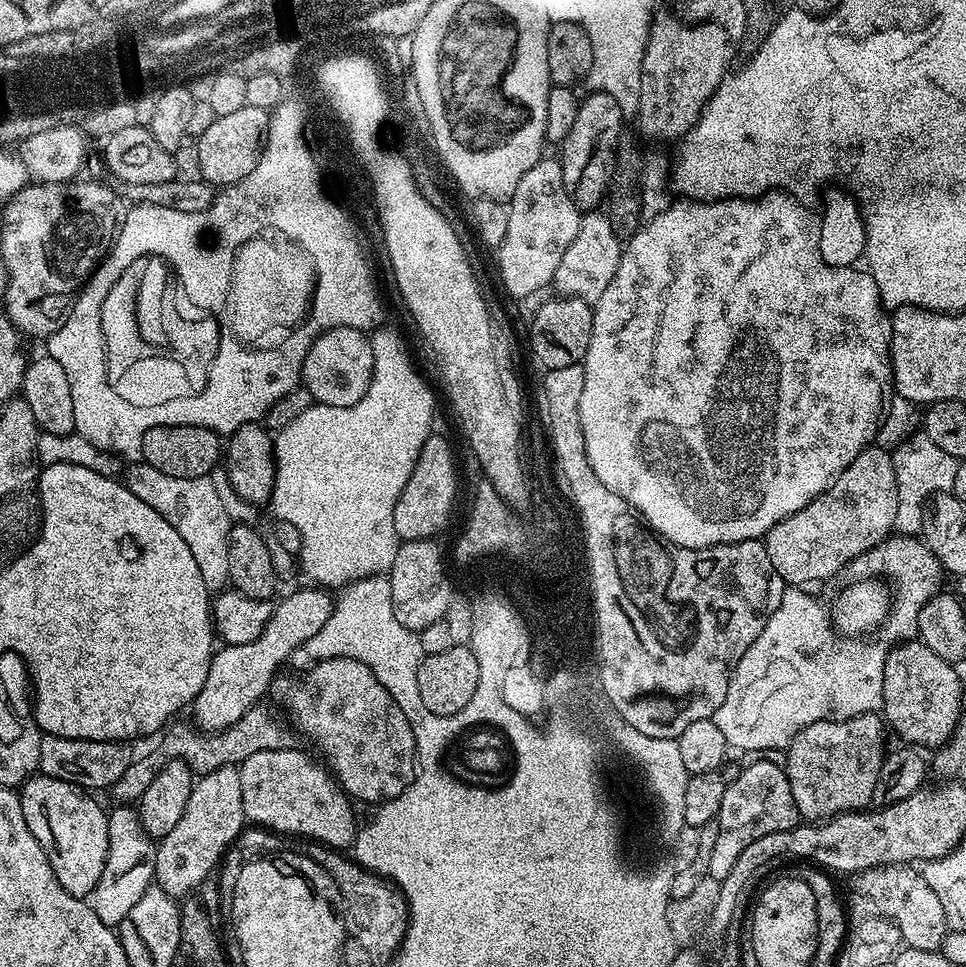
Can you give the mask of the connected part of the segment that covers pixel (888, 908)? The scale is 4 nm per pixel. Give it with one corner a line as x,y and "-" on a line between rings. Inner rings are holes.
885,864
861,871
855,877
856,888
873,904
875,911
892,920
910,946
918,950
937,951
950,931
950,921
938,894
930,890
926,878
915,867
906,864

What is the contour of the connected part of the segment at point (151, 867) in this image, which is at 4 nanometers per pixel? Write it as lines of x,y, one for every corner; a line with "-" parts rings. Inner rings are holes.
116,806
113,812
108,816
108,857
106,866
102,870
102,878
98,878
98,886
92,891
90,903
94,914
102,918
109,926
119,926
122,918
130,914
130,909
138,903
138,898
146,894
148,888
153,887
156,879
156,850
157,845
153,837
148,835
144,829
144,822
140,819
139,811
132,806

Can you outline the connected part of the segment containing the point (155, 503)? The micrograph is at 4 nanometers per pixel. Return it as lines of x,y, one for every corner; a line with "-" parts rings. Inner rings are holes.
143,462
129,465
124,474
124,483
128,489
142,502
158,511
181,534
182,540
194,555
208,592
218,594
230,582
229,530
232,518
224,511
222,498
213,482
207,476
173,478

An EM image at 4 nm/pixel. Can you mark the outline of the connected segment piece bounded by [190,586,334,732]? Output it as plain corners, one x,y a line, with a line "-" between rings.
308,587
312,588
300,588
273,607
272,619
266,622
262,634
254,642
224,644
215,649
206,682
202,682
202,690
190,705
190,712
196,715
195,723
203,731
220,732
223,728
229,728
238,722
238,718
242,718
242,714
261,703
265,699
264,691
272,679
273,682
277,679
276,671
287,662
288,655
295,648
303,649
307,640
325,626
334,607
333,597
323,587

